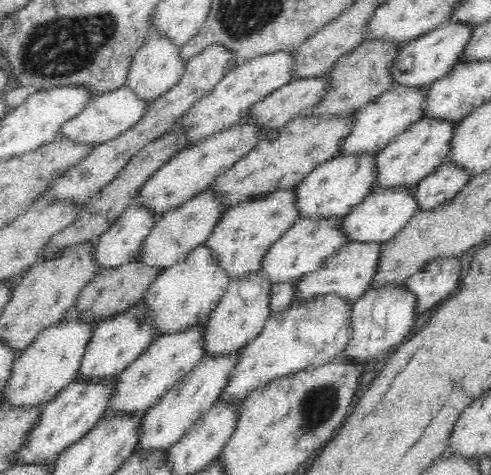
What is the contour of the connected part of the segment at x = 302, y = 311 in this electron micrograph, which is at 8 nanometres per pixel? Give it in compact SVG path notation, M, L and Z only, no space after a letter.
M324 294L306 305L291 306L270 314L257 337L237 351L236 364L229 372L216 402L237 407L254 389L278 377L337 361L349 339L350 307L350 302Z

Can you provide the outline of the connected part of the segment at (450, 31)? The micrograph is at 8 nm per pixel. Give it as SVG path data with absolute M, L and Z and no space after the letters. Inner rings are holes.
M451 21L438 24L420 38L398 46L389 64L389 78L392 86L404 89L426 89L436 80L446 76L459 62L459 54L471 35L472 26L455 24Z

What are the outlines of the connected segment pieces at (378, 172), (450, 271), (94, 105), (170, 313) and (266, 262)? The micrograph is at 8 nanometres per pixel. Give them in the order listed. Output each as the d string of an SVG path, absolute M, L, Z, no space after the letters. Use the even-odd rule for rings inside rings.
M417 120L404 132L393 138L380 152L373 155L373 178L372 191L386 190L386 188L408 188L412 190L424 177L432 174L440 165L446 162L446 154L449 151L449 138L452 136L454 124L445 120Z
M460 257L435 259L422 272L405 280L402 285L415 298L413 312L417 316L426 314L434 304L458 288L461 265Z
M126 86L92 97L77 115L60 125L58 136L67 138L73 144L95 147L131 127L144 114L146 105L146 101L140 100Z
M200 245L188 253L184 262L160 270L156 278L143 292L140 307L145 312L149 328L155 337L180 334L201 326L209 314L218 306L228 290L229 278L215 261L215 256L205 245Z
M299 218L294 221L290 228L286 229L280 238L277 238L264 253L261 258L261 266L258 270L260 276L273 284L288 284L295 282L297 278L305 274L318 270L324 266L325 261L337 250L348 244L343 238L343 234L339 232L341 219L334 220L307 220L307 218Z

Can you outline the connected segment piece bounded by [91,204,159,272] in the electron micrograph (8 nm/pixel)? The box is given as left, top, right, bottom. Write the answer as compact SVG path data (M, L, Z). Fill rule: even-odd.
M136 204L124 210L120 218L97 237L91 250L98 272L130 263L158 218Z

